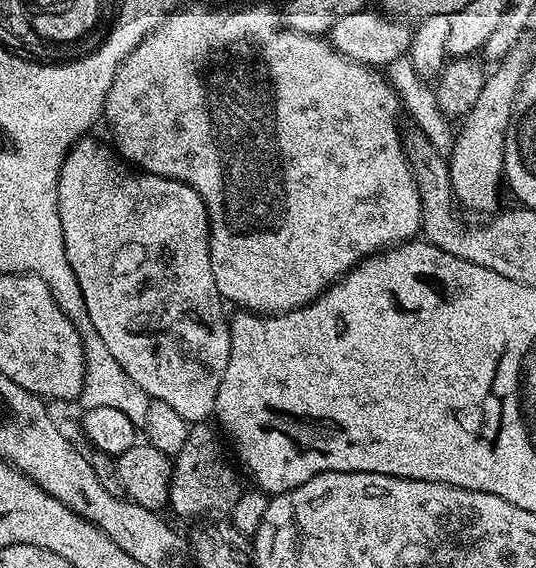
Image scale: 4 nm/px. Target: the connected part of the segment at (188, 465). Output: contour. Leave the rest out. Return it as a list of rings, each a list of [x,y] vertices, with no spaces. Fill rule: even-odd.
[[[205,421],[194,422],[189,429],[187,445],[183,445],[183,449],[175,456],[167,507],[181,519],[205,521],[210,517],[228,516],[235,509],[235,501],[239,501],[243,490],[243,484],[237,480],[238,468],[231,462],[218,428],[209,425]]]

